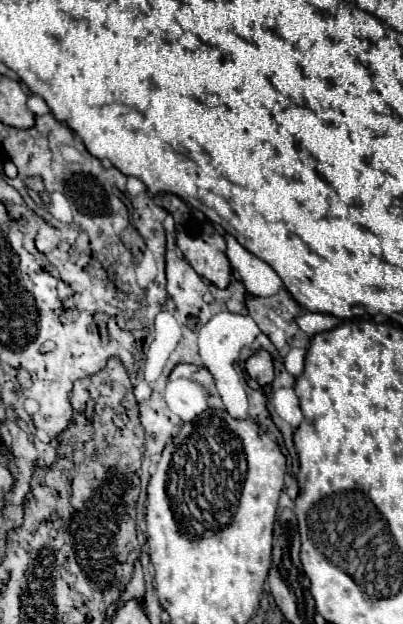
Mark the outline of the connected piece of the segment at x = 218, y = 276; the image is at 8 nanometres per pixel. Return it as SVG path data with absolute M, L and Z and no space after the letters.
M164 195L162 205L176 219L176 245L180 247L180 251L184 253L184 257L192 265L192 269L200 277L214 283L216 287L226 289L228 283L230 283L230 277L232 277L232 267L230 267L230 261L228 261L226 253L224 253L226 251L224 237L214 229L214 225L200 211L192 209L188 203L178 199L176 195Z

